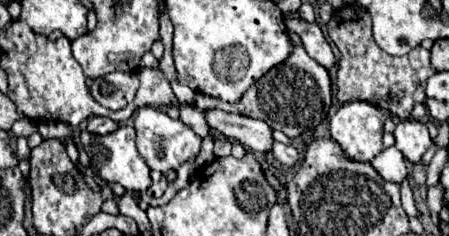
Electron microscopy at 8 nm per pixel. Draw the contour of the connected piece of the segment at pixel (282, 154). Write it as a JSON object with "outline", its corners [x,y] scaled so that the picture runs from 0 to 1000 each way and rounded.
{"outline":[[[612,602],[612,610],[608,610],[608,661],[612,661],[630,703],[644,703],[644,712],[666,686],[666,644],[661,644],[657,619],[648,619],[648,610]]]}

